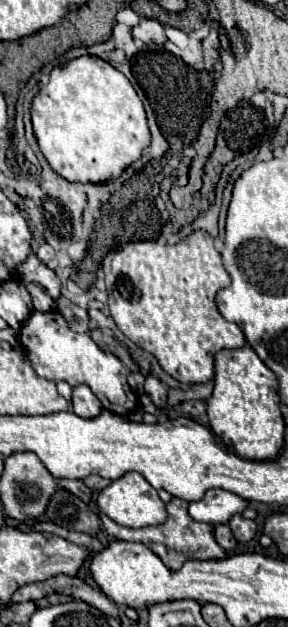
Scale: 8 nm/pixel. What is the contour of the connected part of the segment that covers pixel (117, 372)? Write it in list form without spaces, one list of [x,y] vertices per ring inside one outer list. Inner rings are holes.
[[[34,311],[28,323],[20,329],[20,343],[28,351],[28,359],[40,377],[50,381],[68,381],[72,387],[86,383],[92,393],[96,393],[102,407],[112,413],[126,415],[136,409],[138,397],[126,383],[128,369],[124,369],[122,361],[112,353],[104,353],[88,333],[72,331],[64,317],[56,323],[52,311]]]

